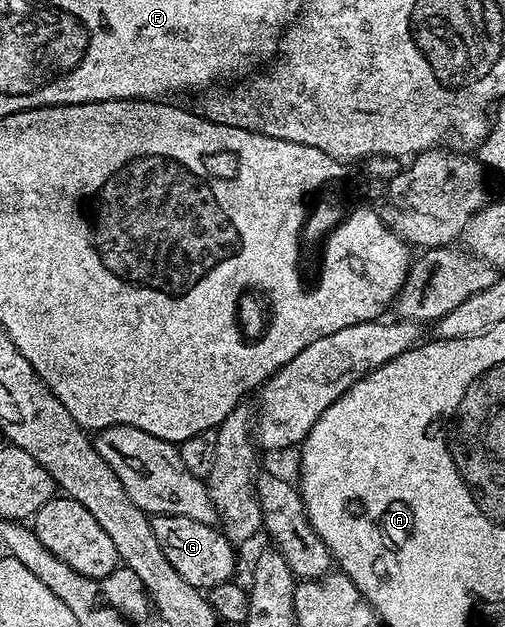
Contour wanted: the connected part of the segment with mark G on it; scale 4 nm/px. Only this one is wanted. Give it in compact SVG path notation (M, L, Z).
M174 515L152 516L153 528L155 529L155 541L159 541L159 549L167 561L187 585L195 585L202 589L212 589L230 582L238 570L238 552L234 544L214 524L195 521L191 517L175 517Z

